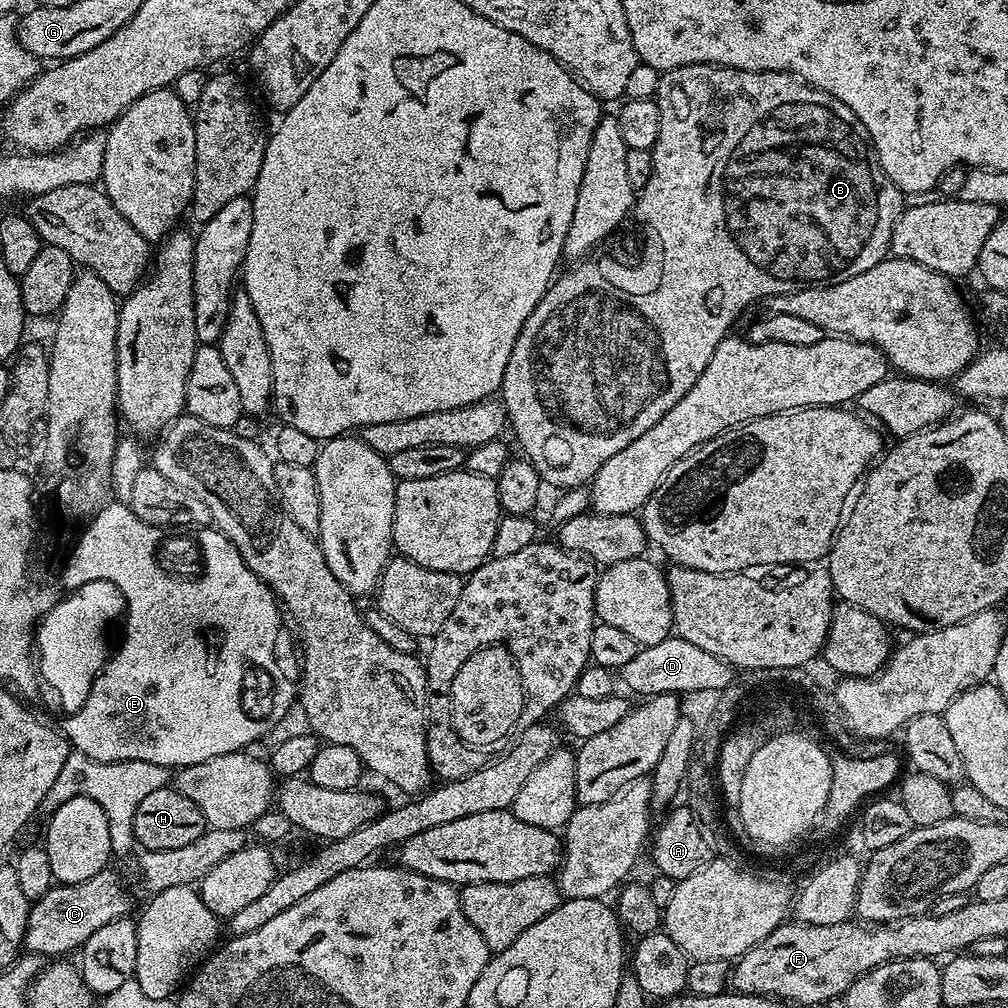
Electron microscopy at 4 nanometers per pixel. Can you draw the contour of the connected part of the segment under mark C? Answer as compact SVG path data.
M107 868L87 879L86 882L74 884L54 884L42 898L33 901L29 907L27 918L27 930L24 935L25 949L29 953L41 954L46 958L54 958L56 954L77 951L85 940L90 938L101 926L107 922L123 919L129 912L130 898L125 888L117 884L118 880L112 868Z

